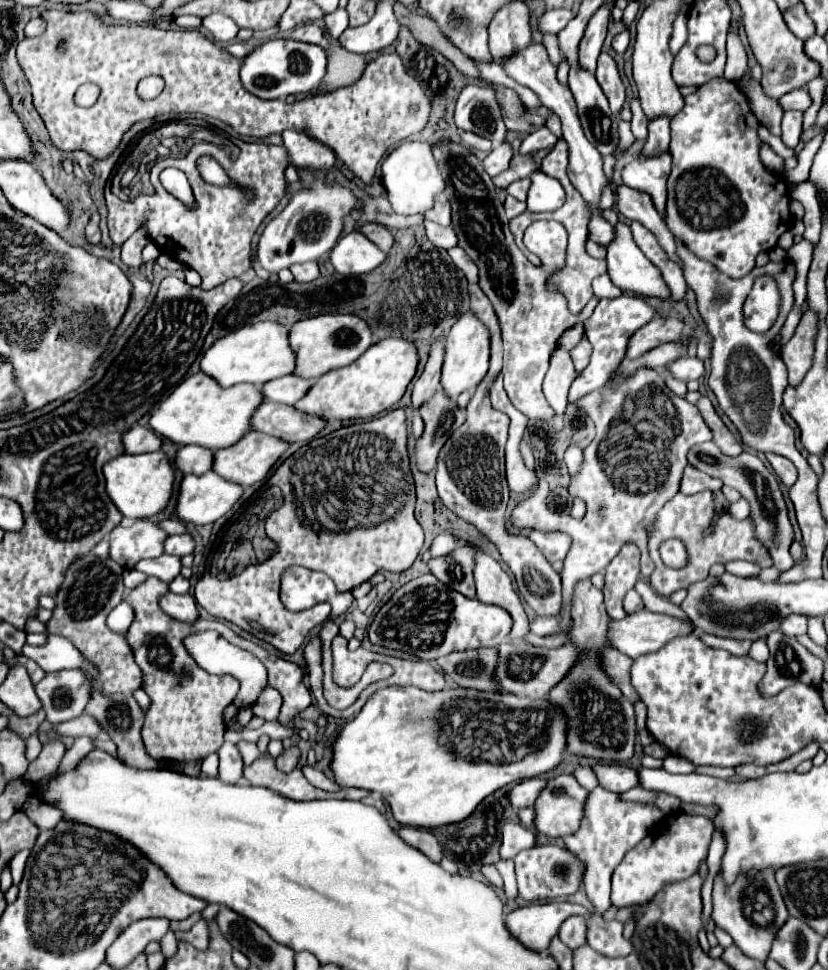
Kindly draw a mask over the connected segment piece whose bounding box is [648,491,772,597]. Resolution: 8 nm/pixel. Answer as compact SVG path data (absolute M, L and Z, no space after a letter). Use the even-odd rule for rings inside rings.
M702 491L702 493L696 493L696 495L676 493L676 497L670 499L658 511L652 527L648 529L648 551L650 551L650 557L656 565L654 573L650 575L650 585L658 595L670 597L674 591L686 589L690 583L706 579L708 569L714 563L728 563L732 559L746 559L746 561L758 563L760 567L770 567L772 565L772 559L766 553L764 543L754 533L754 521L750 517L738 521L728 511L722 513L718 519L714 519L714 517L716 517L716 507L714 507L714 495L710 491ZM666 539L680 539L680 541L686 543L688 553L690 553L688 567L668 569L662 563L662 559L658 555L658 547Z

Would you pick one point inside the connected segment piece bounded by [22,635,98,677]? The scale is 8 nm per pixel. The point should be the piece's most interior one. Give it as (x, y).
(57, 653)

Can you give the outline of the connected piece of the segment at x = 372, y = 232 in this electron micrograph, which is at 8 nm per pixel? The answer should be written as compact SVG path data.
M364 223L364 225L360 225L360 229L362 229L362 233L372 241L372 243L376 243L384 253L388 253L390 251L390 247L392 247L392 233L386 229L386 227L382 227L382 225L376 225L376 223Z

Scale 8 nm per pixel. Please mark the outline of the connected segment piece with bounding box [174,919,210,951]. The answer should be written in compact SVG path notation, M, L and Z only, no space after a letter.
M198 921L190 931L174 931L178 941L188 941L190 945L194 945L196 949L204 951L208 947L208 941L210 941L210 933L208 933L208 925L206 921Z

